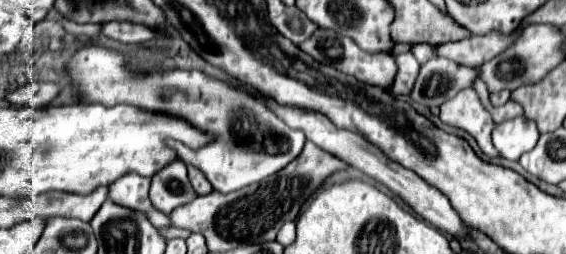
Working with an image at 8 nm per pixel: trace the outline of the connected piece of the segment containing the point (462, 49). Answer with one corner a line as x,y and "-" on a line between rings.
491,33
485,37
473,35
473,37
467,37
463,41
437,45
433,57
445,57
445,59
451,59
459,65
477,67
477,65
487,63
495,55
503,53
505,47
509,47
511,43
513,43
511,35
499,35
499,33

